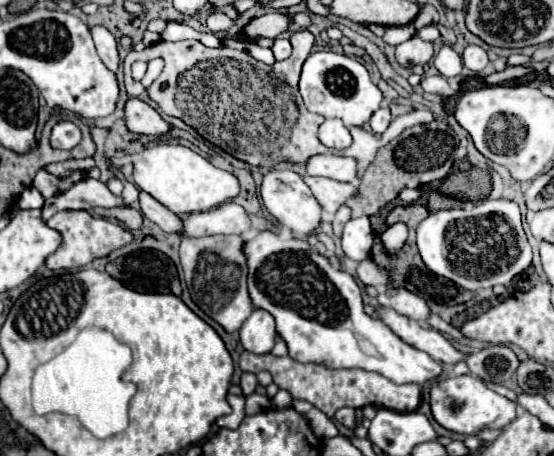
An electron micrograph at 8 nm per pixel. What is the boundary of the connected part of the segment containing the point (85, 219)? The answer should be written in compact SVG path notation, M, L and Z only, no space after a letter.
M63 211L63 213L55 213L49 221L47 221L53 229L61 231L63 235L63 243L61 247L47 257L47 267L49 269L69 269L69 267L85 267L89 265L93 259L97 257L105 257L109 255L113 249L127 245L133 237L129 231L125 231L123 227L119 227L115 221L103 219L103 217L93 217L87 211Z

